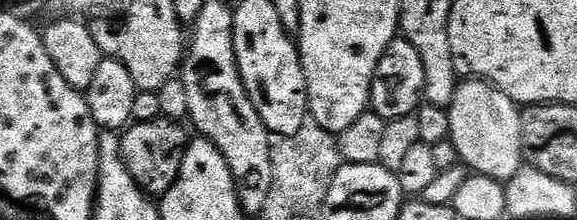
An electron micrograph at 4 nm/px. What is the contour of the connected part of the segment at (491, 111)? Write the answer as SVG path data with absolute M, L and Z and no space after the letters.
M479 79L461 80L456 86L456 94L447 113L450 121L450 144L456 148L456 153L460 156L457 158L473 174L507 183L525 164L524 147L520 143L521 110L501 89Z

